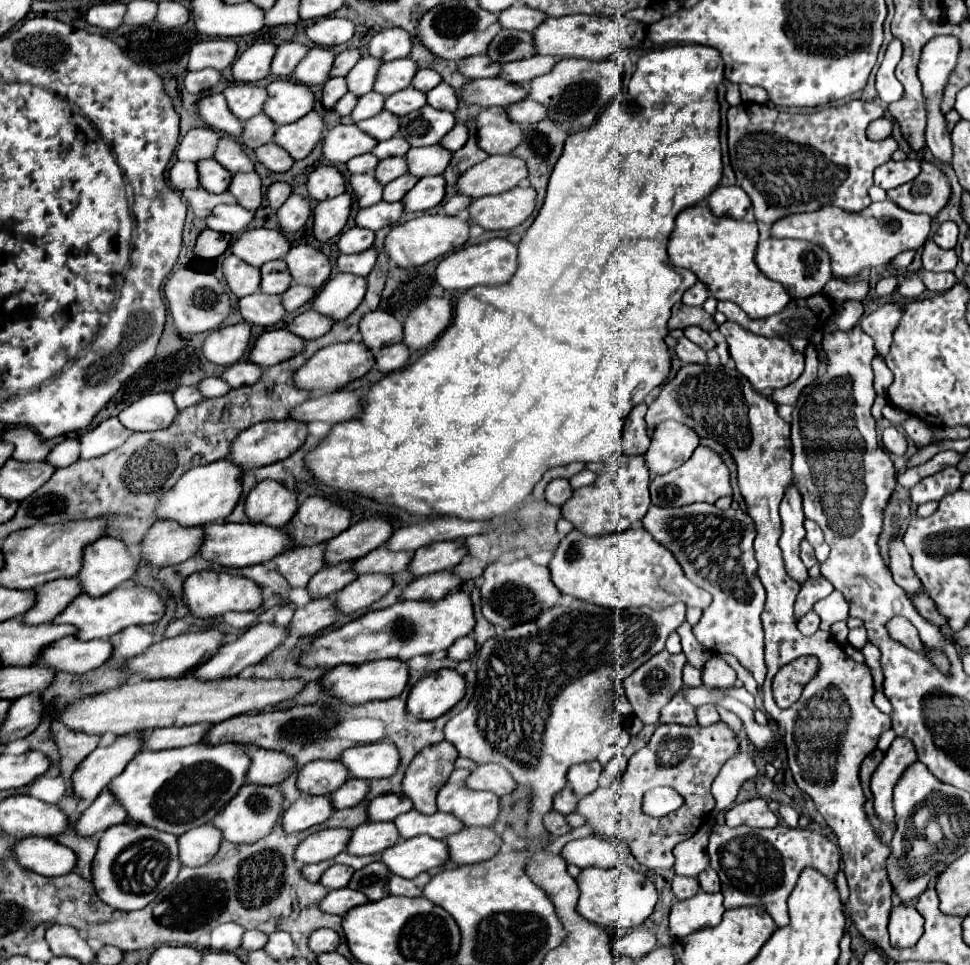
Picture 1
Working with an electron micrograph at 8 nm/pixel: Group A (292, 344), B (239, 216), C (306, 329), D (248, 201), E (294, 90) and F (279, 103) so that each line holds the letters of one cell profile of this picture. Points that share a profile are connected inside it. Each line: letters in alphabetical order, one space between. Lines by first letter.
A
B
C
D
E F

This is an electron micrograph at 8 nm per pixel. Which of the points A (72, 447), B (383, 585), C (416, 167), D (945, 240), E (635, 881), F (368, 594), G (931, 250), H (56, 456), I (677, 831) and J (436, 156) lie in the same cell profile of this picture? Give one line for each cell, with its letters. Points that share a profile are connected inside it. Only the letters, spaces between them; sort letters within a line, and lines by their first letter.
A H
B F
C J
D
E
G
I

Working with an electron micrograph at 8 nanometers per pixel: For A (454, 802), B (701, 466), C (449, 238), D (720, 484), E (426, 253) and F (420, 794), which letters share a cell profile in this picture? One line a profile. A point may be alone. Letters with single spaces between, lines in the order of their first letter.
A
B D
C E
F

